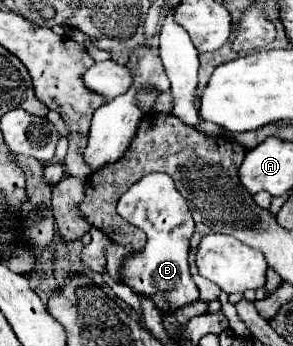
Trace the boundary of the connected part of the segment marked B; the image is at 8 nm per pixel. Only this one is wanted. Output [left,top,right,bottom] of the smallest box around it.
[117,172,199,314]

